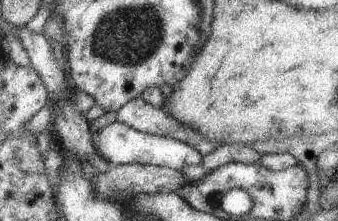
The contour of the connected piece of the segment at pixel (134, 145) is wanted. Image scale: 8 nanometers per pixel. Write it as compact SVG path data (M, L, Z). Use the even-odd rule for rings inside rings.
M118 120L92 134L91 142L96 148L98 155L102 156L109 166L139 163L181 170L186 166L200 164L203 158L203 155L196 151L196 148L190 147L180 140L148 135L147 133L132 129Z

